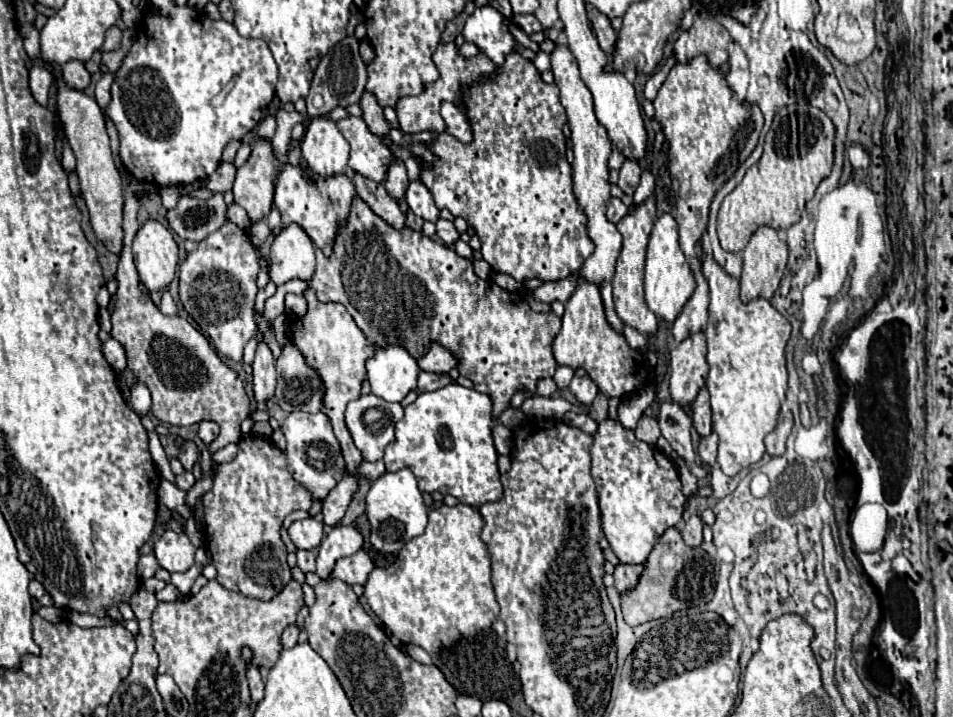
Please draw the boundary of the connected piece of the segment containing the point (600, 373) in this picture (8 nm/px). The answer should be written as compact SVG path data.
M580 280L574 294L566 302L566 312L562 316L562 330L554 338L552 344L554 358L558 364L570 366L570 368L584 368L592 380L596 380L600 392L606 398L628 398L632 394L638 394L648 376L648 364L640 350L630 348L626 338L616 332L604 310L604 302L600 296L600 290L596 284Z

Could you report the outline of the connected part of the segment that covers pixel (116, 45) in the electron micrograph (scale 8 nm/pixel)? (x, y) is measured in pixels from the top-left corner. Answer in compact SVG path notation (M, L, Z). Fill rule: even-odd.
M116 26L116 28L110 28L108 30L108 36L106 36L106 40L104 40L104 44L102 44L102 52L114 52L114 50L120 50L120 44L122 42L122 30Z

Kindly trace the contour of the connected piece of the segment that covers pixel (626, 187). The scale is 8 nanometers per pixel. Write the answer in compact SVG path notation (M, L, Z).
M626 160L626 162L622 164L622 168L620 168L620 178L618 178L618 186L622 188L622 192L624 192L626 196L632 196L632 194L634 194L636 186L640 184L640 174L642 174L642 170L640 170L638 162Z

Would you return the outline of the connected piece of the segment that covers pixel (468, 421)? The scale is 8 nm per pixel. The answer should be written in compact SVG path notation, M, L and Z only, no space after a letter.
M448 384L434 392L420 394L410 406L404 408L406 414L396 422L396 438L388 444L384 454L386 472L398 472L402 468L410 468L418 480L422 492L440 492L450 494L458 502L468 506L480 506L484 502L496 502L502 496L500 474L496 466L496 448L492 442L492 426L496 424L492 418L492 402L486 394L464 388L460 384Z

